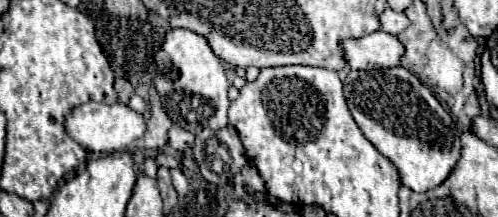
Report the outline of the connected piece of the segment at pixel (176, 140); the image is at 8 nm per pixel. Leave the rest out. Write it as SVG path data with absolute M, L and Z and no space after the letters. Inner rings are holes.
M173 125L173 127L169 129L167 137L169 137L169 145L171 145L175 151L187 151L187 149L193 147L193 141L195 141L195 135L193 135L193 133L189 133L189 131L185 131L185 129L177 127L177 125Z

